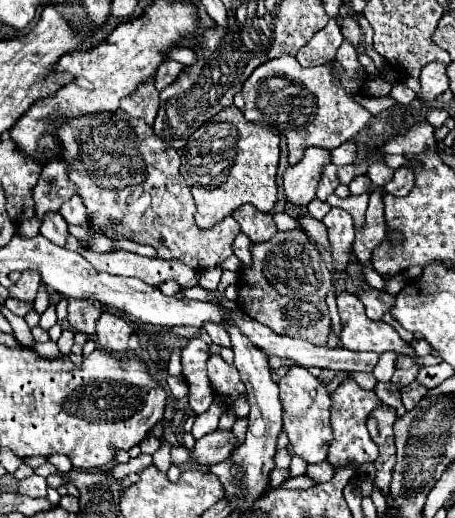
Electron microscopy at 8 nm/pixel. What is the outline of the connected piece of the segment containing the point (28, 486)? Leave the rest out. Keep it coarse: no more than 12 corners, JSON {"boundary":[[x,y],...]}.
{"boundary":[[39,475],[19,481],[19,493],[45,497],[47,483]]}

